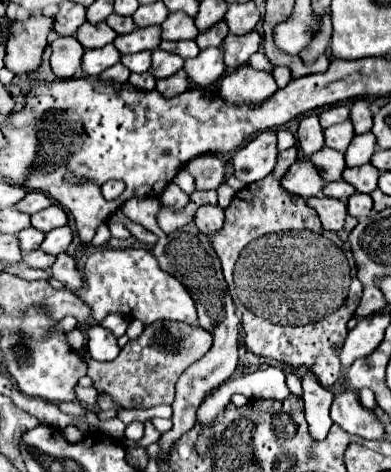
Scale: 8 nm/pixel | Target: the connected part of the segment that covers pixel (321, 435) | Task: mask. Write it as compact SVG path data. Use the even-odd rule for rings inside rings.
M314 374L306 376L302 380L302 400L306 408L306 420L308 420L308 432L314 440L324 440L330 426L334 424L330 418L330 404L332 404L332 392L326 390Z

